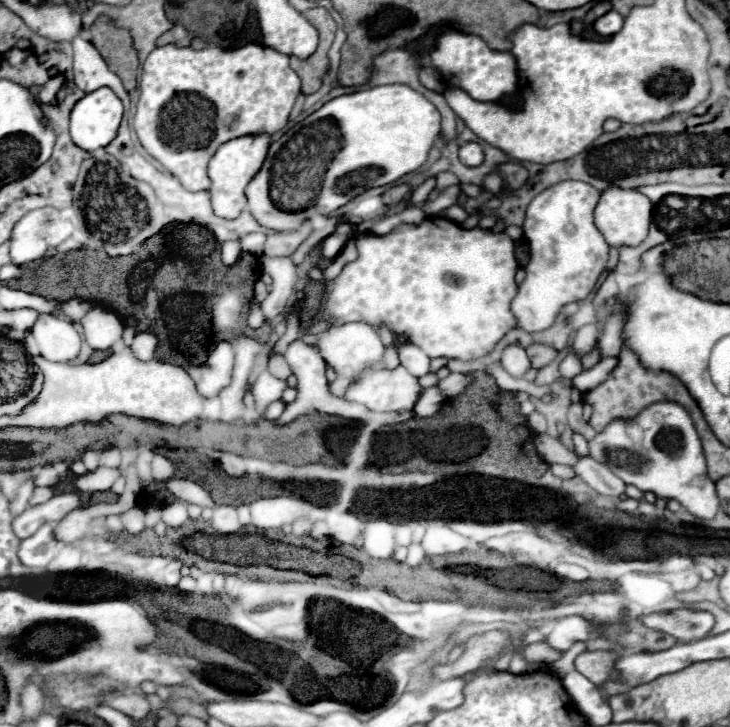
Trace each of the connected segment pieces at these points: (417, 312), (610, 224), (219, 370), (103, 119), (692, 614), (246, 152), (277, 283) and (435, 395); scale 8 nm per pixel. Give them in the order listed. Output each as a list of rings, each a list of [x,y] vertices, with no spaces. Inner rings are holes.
[[[426,218],[420,226],[400,226],[386,236],[368,234],[358,240],[358,260],[348,264],[342,274],[330,282],[324,318],[334,324],[364,320],[372,326],[384,324],[394,334],[406,334],[410,344],[420,346],[428,356],[472,360],[488,354],[494,344],[516,326],[510,312],[510,300],[516,296],[514,242],[504,234],[480,228],[460,228],[446,218]]]
[[[610,186],[602,190],[598,206],[594,210],[594,224],[606,238],[610,246],[638,246],[646,236],[650,228],[650,218],[652,218],[652,204],[650,200],[640,194],[638,190],[626,190],[618,186]]]
[[[218,342],[206,358],[206,364],[198,366],[196,388],[198,394],[204,398],[214,398],[220,390],[224,390],[232,380],[232,366],[234,366],[234,350],[228,342]],[[210,356],[220,358],[210,358]]]
[[[98,88],[76,102],[70,114],[72,142],[94,152],[108,146],[118,132],[122,118],[122,102],[110,88]]]
[[[678,608],[672,612],[660,612],[650,616],[640,616],[640,622],[656,632],[664,632],[678,642],[694,642],[706,638],[714,628],[714,614],[708,610]]]
[[[258,134],[258,136],[240,136],[234,138],[218,148],[218,152],[212,156],[210,166],[208,166],[208,176],[212,180],[210,186],[210,196],[212,196],[212,208],[214,214],[220,218],[236,218],[240,216],[244,204],[246,204],[246,194],[244,188],[246,184],[256,176],[260,170],[270,146],[270,136],[268,134]]]
[[[260,256],[262,270],[272,276],[272,290],[262,302],[262,312],[266,318],[274,318],[284,312],[292,296],[296,294],[296,284],[300,280],[298,266],[290,256]]]
[[[434,384],[434,386],[424,390],[424,394],[420,396],[420,400],[418,400],[416,408],[414,408],[414,414],[416,416],[432,416],[432,414],[436,414],[442,408],[444,400],[446,400],[446,396],[442,394],[440,386]]]

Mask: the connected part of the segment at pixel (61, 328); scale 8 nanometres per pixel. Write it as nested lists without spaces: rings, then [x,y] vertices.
[[[40,314],[32,326],[32,336],[40,354],[50,362],[74,360],[80,352],[80,336],[74,324],[50,314]]]

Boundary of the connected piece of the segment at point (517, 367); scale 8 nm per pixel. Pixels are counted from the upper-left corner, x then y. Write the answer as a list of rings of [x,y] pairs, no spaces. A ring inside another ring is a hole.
[[[508,344],[504,350],[502,350],[502,360],[500,360],[506,368],[508,374],[516,376],[516,378],[522,378],[524,372],[530,368],[530,360],[526,356],[526,350],[518,344]]]

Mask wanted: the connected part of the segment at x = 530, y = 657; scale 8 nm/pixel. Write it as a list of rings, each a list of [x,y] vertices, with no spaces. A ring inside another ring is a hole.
[[[536,642],[526,646],[524,650],[524,658],[526,662],[544,662],[544,664],[552,664],[554,660],[558,660],[562,656],[562,652],[554,650],[550,644],[546,642]]]

